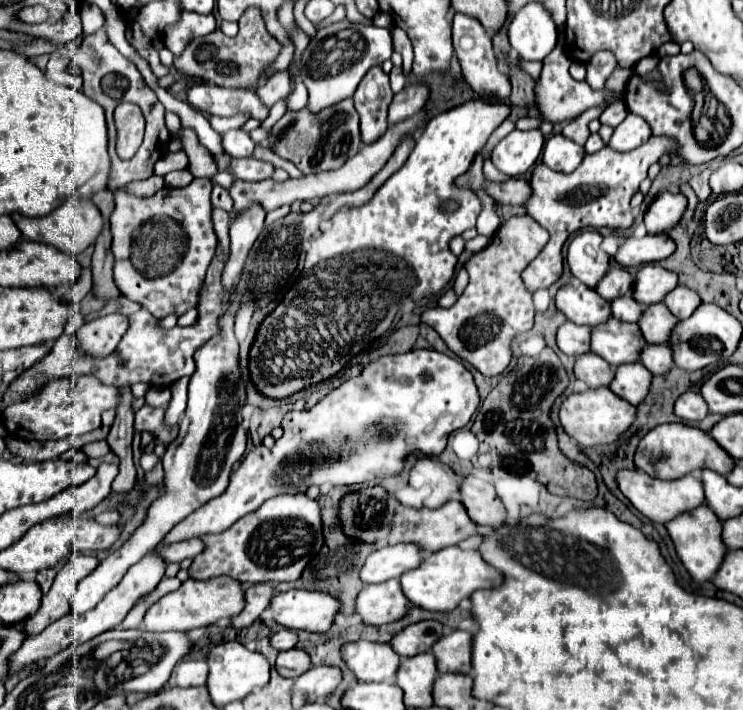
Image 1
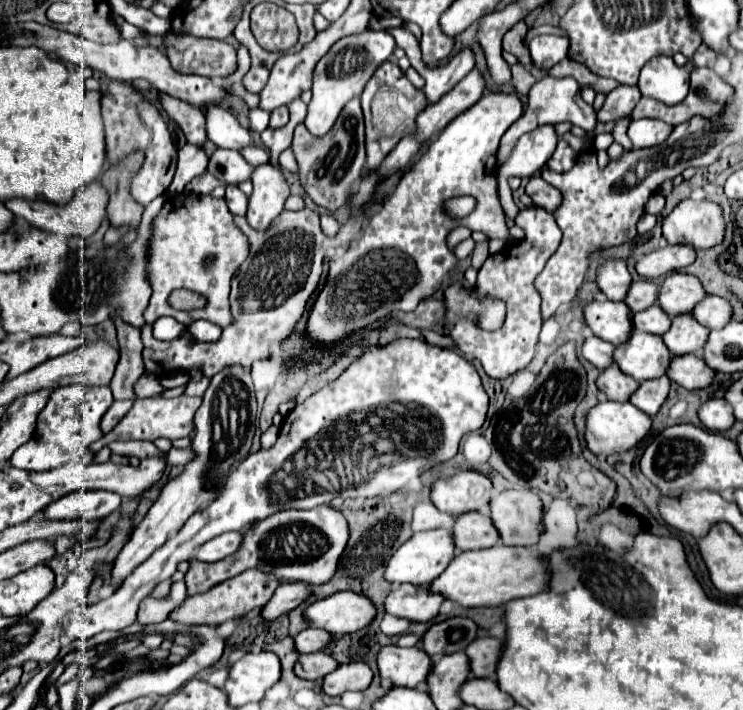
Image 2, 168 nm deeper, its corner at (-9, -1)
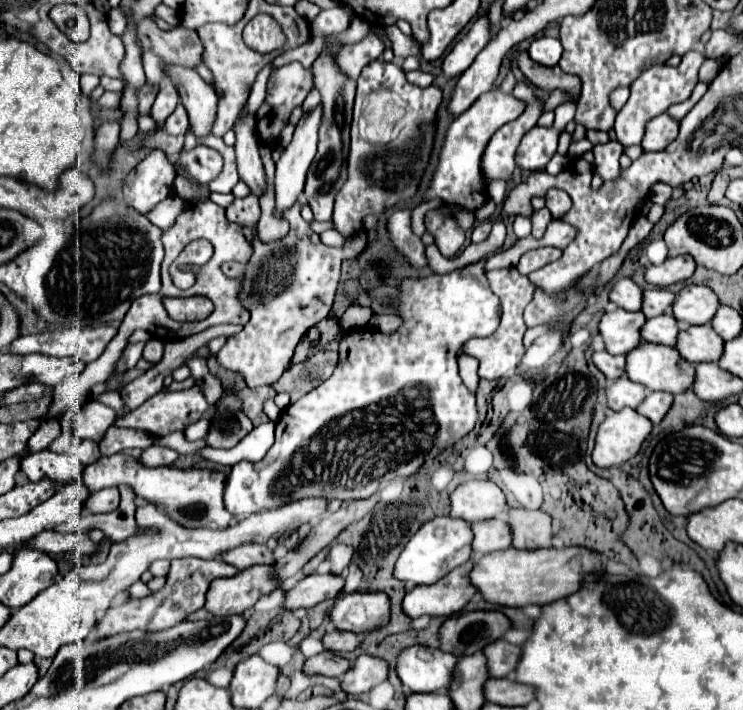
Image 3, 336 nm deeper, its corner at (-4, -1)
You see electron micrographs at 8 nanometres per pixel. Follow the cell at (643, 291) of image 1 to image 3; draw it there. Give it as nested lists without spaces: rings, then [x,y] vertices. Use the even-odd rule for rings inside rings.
[[[687,284],[673,302],[673,316],[681,324],[691,324],[691,326],[709,324],[719,304],[721,302],[711,288]]]

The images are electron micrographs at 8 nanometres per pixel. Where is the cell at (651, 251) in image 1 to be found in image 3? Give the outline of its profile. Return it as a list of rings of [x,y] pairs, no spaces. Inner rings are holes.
[[[677,256],[677,258],[667,258],[667,262],[659,266],[649,266],[645,272],[645,280],[653,286],[665,288],[677,282],[685,282],[693,276],[697,264],[693,262],[691,256]]]

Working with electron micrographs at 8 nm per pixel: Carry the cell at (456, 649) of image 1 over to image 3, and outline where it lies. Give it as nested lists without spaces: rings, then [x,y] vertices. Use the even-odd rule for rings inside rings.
[[[499,640],[485,648],[485,656],[489,658],[489,674],[493,678],[505,678],[505,676],[511,676],[517,668],[521,646]]]

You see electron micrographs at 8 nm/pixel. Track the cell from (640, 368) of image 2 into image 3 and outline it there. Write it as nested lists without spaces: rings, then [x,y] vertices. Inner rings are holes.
[[[641,342],[635,350],[627,354],[627,368],[625,368],[629,380],[639,382],[647,386],[653,392],[669,392],[669,394],[681,394],[693,386],[693,374],[695,364],[685,362],[681,354],[671,346],[657,346],[649,342]]]

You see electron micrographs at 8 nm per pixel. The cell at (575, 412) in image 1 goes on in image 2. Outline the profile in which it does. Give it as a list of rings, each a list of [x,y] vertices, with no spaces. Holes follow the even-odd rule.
[[[608,400],[608,402],[596,404],[586,414],[584,440],[586,440],[588,450],[594,452],[596,456],[610,456],[610,454],[618,454],[618,452],[624,452],[636,446],[648,434],[650,424],[652,424],[652,418],[648,414],[642,414],[642,410],[638,410],[630,402]]]

